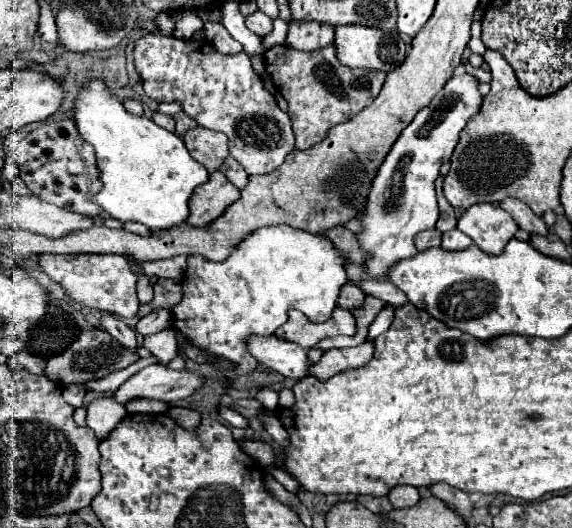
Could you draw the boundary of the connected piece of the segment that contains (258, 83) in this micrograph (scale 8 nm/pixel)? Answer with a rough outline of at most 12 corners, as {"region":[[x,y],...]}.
{"region":[[144,34],[144,92],[224,132],[248,174],[294,132],[242,52]]}

